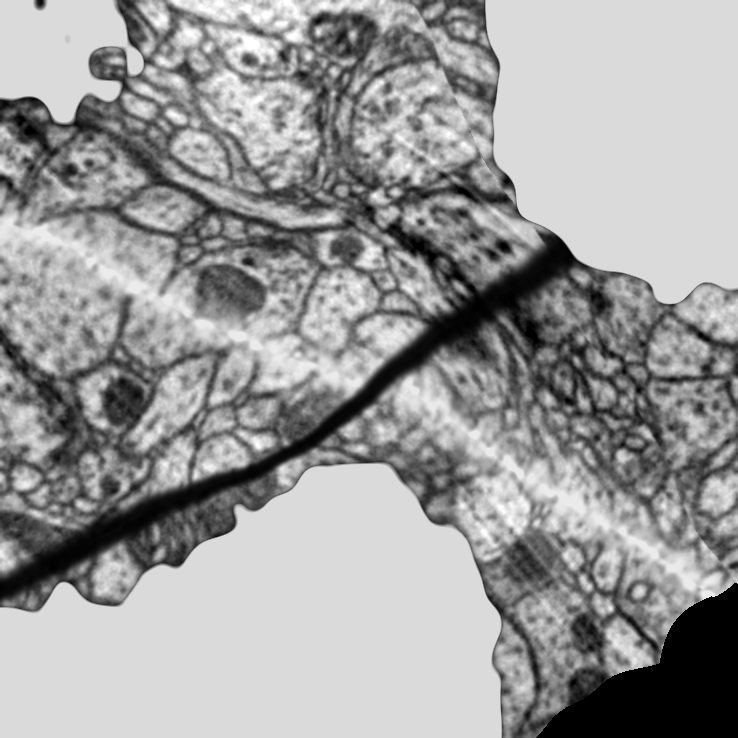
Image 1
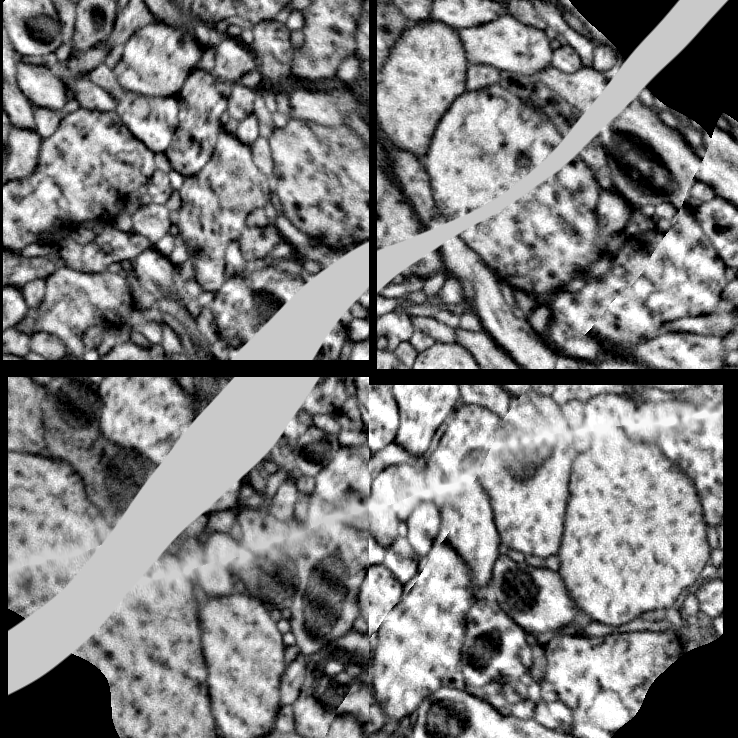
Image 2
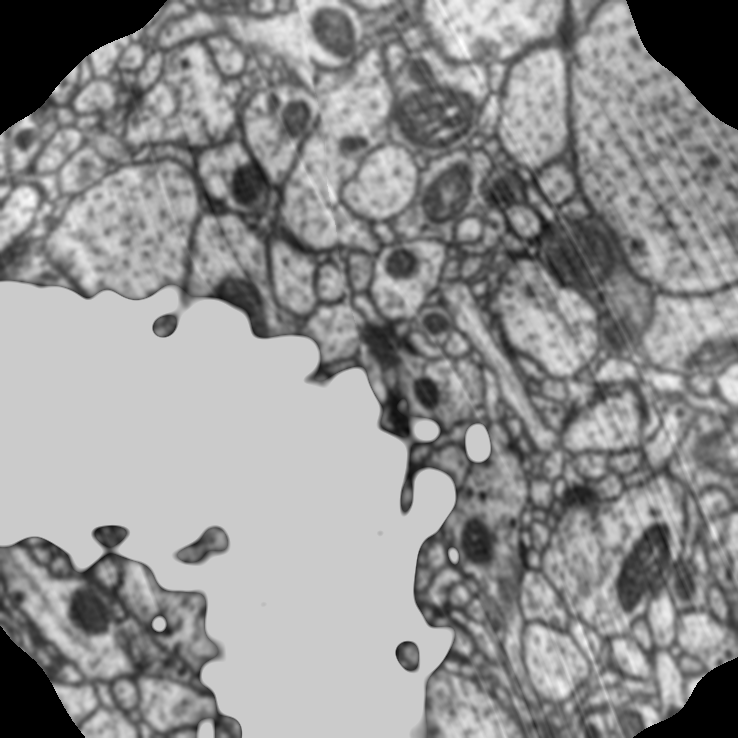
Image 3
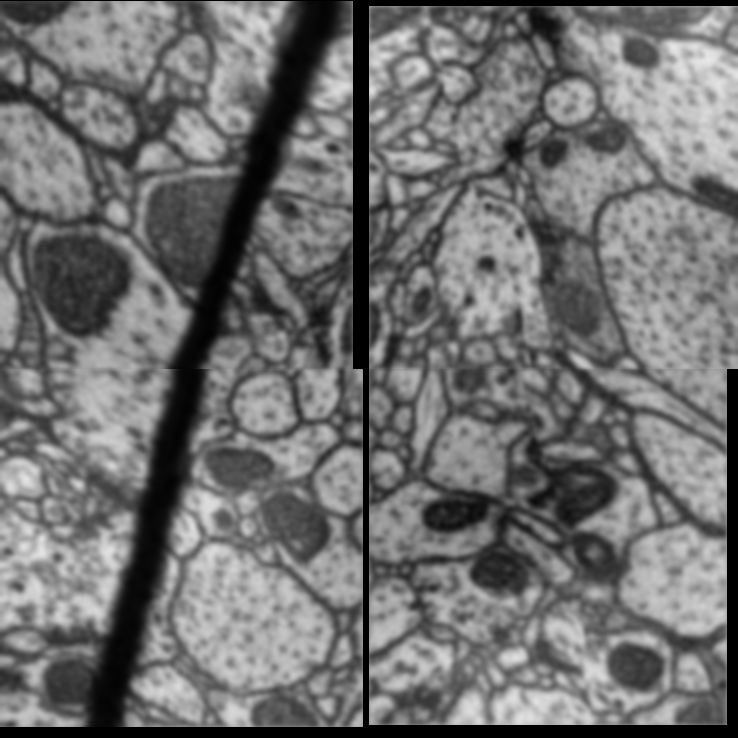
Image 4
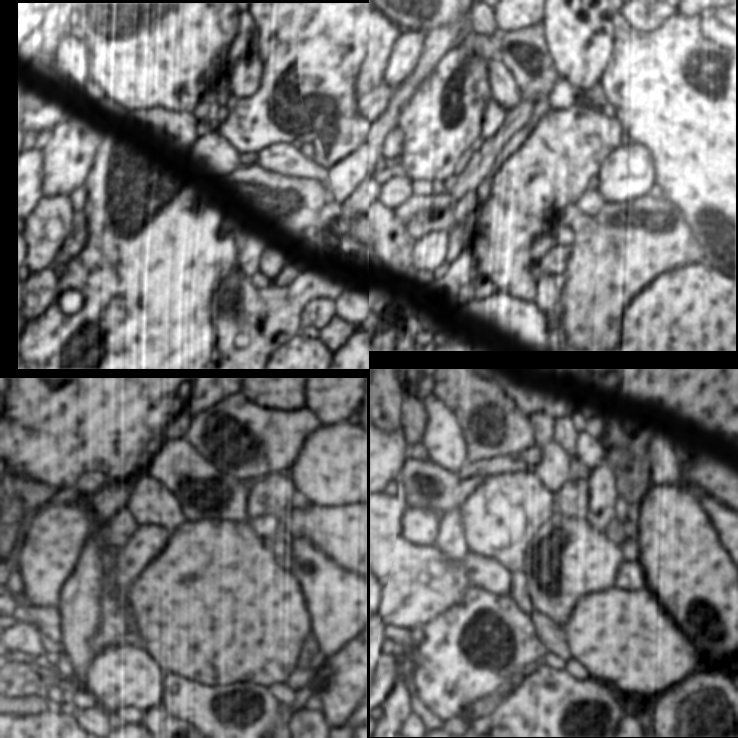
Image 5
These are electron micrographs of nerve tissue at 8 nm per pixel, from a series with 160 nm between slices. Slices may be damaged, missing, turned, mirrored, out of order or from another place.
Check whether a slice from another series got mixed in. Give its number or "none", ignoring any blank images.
none

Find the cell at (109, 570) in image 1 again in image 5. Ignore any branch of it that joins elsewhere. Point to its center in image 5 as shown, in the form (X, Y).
(564, 559)

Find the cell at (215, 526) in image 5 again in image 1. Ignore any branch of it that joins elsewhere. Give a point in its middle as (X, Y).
(59, 266)

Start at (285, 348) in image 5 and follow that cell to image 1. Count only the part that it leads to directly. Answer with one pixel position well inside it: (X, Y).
(343, 291)

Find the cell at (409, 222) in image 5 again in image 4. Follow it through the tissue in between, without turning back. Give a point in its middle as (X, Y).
(410, 116)

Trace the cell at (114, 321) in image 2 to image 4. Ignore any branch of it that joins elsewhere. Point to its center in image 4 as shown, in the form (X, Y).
(513, 79)

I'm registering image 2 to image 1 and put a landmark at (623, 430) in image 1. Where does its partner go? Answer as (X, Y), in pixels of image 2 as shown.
(105, 220)

